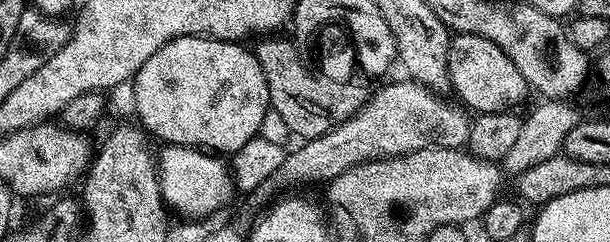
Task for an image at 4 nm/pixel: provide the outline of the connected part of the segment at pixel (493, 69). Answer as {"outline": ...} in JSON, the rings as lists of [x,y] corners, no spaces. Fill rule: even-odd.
{"outline":[[[457,33],[452,36],[447,56],[447,80],[450,88],[455,88],[454,96],[476,114],[514,110],[515,104],[529,93],[521,71],[513,67],[513,59],[509,59],[509,55],[505,55],[497,43],[481,39],[481,35]]]}

